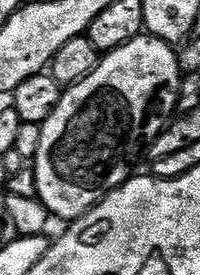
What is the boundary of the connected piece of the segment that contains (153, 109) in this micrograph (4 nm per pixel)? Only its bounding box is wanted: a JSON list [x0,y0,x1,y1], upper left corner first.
[34,34,182,221]

